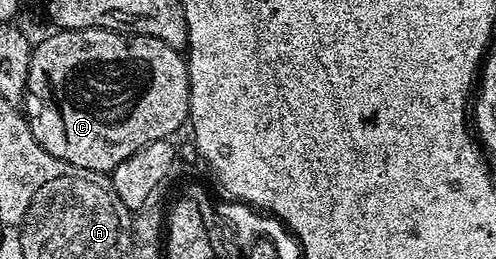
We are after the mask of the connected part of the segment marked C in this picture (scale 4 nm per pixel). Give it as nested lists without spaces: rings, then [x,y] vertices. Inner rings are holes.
[[[98,28],[90,30],[56,29],[54,33],[49,35],[44,42],[36,41],[34,43],[31,52],[31,63],[29,64],[29,76],[27,77],[27,93],[25,95],[27,123],[37,140],[37,144],[41,144],[41,148],[45,148],[45,152],[57,156],[57,160],[77,164],[77,168],[110,172],[117,168],[117,164],[121,164],[121,160],[133,156],[133,152],[137,152],[154,142],[170,139],[172,137],[170,134],[175,134],[182,126],[186,127],[188,125],[191,112],[191,81],[187,71],[187,59],[180,51],[174,50],[169,44],[165,44],[156,38],[150,38],[144,34],[132,36],[117,30],[101,30]]]

